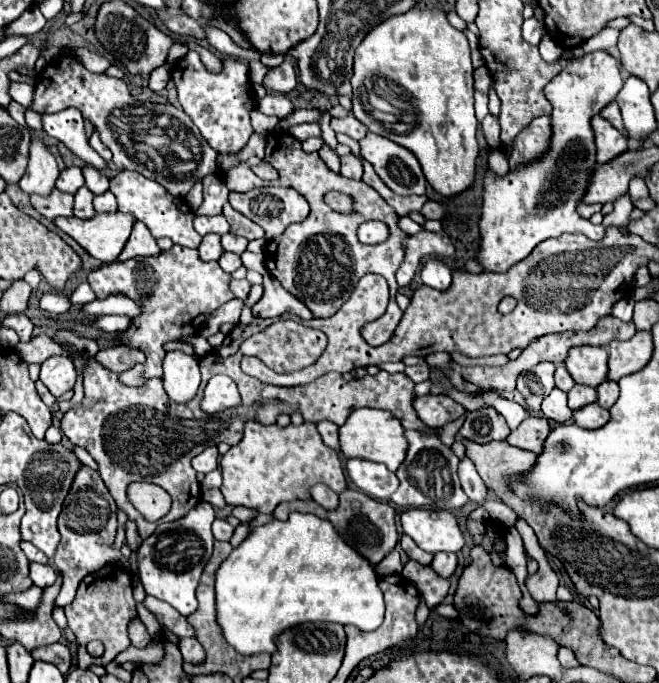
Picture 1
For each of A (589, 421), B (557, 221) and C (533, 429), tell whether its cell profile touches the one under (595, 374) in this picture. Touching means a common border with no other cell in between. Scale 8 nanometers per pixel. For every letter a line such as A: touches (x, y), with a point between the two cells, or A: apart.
A: apart
B: apart
C: apart

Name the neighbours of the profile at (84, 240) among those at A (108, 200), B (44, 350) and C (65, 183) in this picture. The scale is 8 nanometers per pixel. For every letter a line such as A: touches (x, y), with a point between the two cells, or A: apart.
A: touches (107, 212)
B: apart
C: apart

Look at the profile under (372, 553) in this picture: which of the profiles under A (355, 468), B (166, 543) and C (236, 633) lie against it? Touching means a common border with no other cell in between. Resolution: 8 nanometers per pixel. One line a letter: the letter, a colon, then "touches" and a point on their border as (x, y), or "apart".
A: touches (368, 495)
B: apart
C: touches (337, 533)

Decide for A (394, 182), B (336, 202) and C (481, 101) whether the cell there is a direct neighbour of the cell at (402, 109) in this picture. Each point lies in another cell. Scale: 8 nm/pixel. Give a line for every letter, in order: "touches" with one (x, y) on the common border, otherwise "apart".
A: touches (403, 147)
B: apart
C: touches (473, 107)

